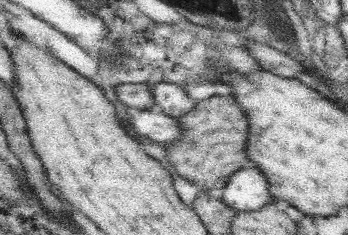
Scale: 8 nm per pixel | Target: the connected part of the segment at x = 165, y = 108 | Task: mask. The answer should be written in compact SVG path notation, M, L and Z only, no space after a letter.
M160 83L150 87L152 101L160 108L165 116L177 120L184 116L186 111L192 110L195 102L187 97L181 86L174 84Z

